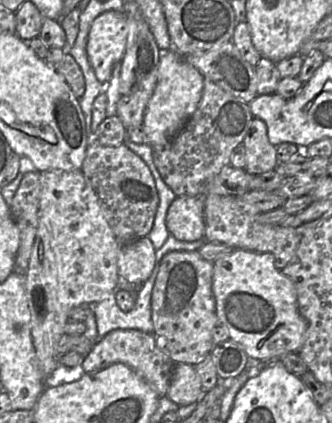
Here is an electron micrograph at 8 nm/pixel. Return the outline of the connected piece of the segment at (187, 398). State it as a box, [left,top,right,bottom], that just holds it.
[167,364,204,406]

